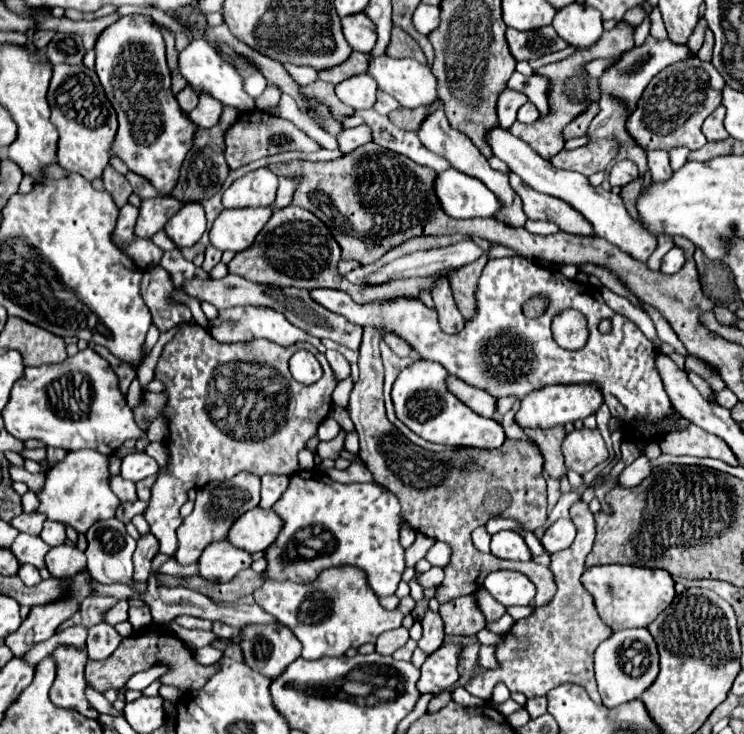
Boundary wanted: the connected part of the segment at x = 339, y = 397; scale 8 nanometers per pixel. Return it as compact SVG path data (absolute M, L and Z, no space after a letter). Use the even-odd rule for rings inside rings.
M352 377L340 381L334 389L334 405L338 407L348 407L348 395L350 395L350 389L352 389Z

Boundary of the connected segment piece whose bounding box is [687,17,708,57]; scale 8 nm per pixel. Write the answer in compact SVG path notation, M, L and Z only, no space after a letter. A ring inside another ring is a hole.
M701 17L692 35L690 35L687 41L691 57L697 56L697 53L704 42L704 35L707 28L708 27L706 20L703 17Z

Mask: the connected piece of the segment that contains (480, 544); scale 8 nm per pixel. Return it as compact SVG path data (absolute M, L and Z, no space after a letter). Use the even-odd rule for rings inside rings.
M478 527L478 529L472 533L472 539L474 539L474 545L476 545L480 551L488 551L490 533L486 531L486 527Z

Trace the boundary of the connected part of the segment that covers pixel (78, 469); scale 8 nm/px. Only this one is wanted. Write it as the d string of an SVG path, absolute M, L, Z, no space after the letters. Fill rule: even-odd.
M94 449L70 451L64 461L50 467L46 473L44 487L36 493L40 505L38 513L44 513L48 521L58 521L62 525L74 527L76 533L86 533L90 525L100 519L112 519L120 501L110 489L110 473L108 473L110 457L96 453Z

